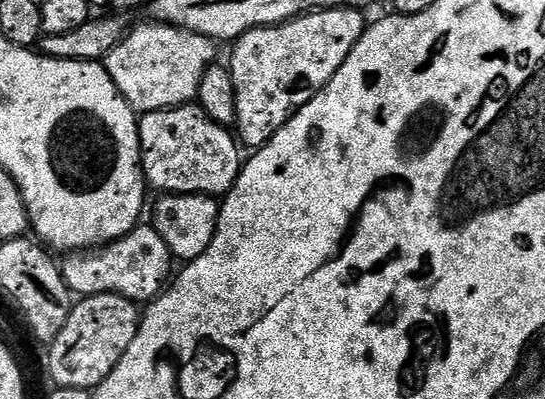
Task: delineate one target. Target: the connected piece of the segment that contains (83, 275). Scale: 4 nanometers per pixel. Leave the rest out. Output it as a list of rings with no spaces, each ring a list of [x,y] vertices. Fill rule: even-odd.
[[[148,223],[137,225],[124,237],[109,241],[107,245],[91,251],[72,251],[65,257],[68,257],[62,261],[65,283],[80,299],[99,293],[117,293],[137,303],[151,302],[164,292],[174,266],[170,247],[166,247],[162,235]]]

